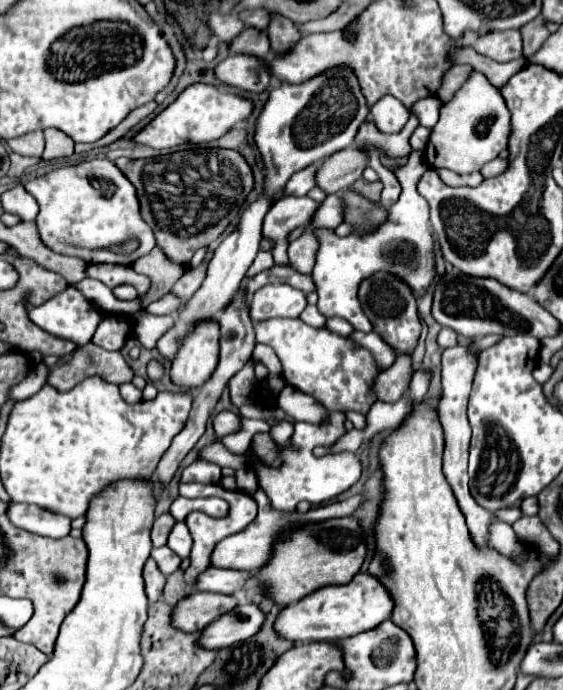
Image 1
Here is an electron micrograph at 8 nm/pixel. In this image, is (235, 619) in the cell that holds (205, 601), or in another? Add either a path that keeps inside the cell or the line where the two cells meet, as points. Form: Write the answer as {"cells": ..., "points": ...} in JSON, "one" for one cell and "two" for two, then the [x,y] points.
{"cells":"two","points":[[199,633],[216,618],[233,610],[241,601]]}

